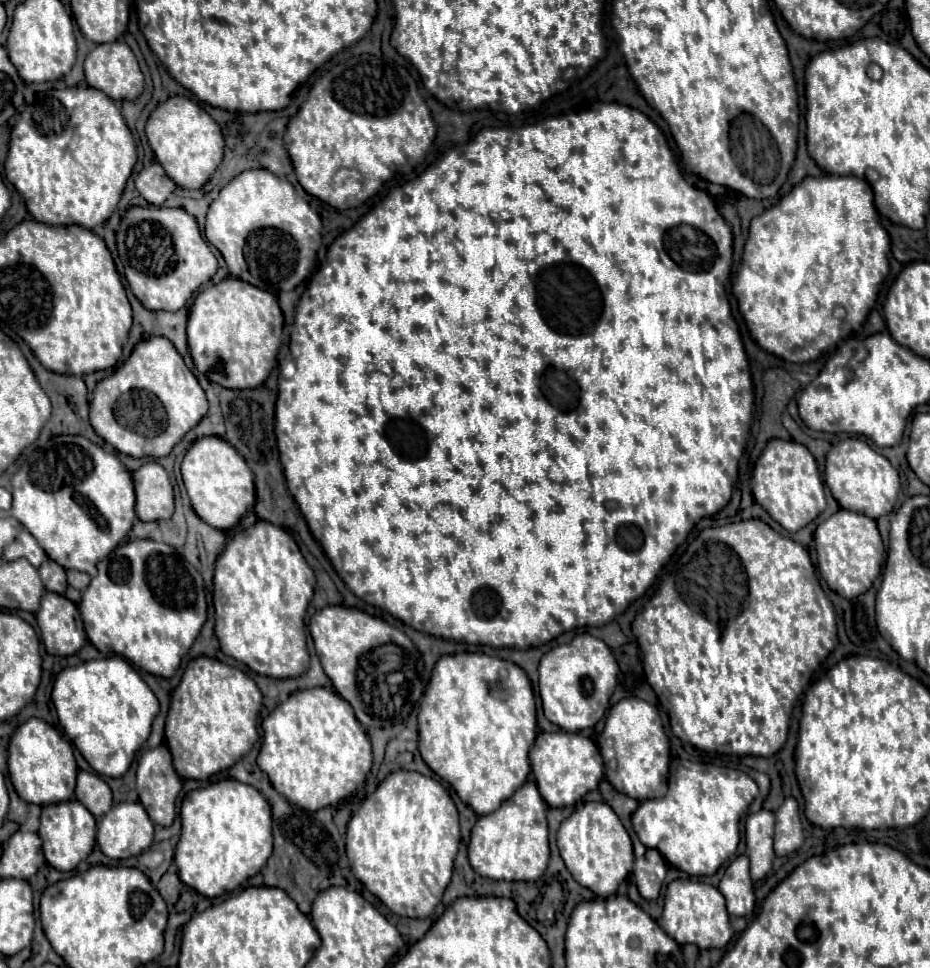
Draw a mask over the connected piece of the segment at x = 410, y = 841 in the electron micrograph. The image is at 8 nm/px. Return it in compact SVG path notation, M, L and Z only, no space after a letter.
M397 771L389 773L379 783L375 793L365 797L361 807L353 813L353 817L347 823L345 839L347 839L347 857L353 875L393 913L401 917L425 919L427 915L433 913L433 909L441 901L449 885L447 879L451 881L453 859L457 855L461 841L459 813L453 799L439 781L415 771Z

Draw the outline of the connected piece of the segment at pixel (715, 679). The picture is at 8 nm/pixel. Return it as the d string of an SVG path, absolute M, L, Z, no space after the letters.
M749 519L749 521L729 523L729 525L723 525L723 527L705 529L701 535L689 545L689 553L691 553L689 565L679 571L677 579L675 579L675 575L665 577L665 581L661 583L656 594L643 607L643 611L635 617L635 621L631 625L633 627L633 633L635 633L637 641L639 641L641 653L643 653L645 675L647 675L649 685L657 693L659 703L669 713L669 721L671 721L673 733L681 741L687 741L687 743L695 745L697 749L701 749L701 751L715 751L715 753L725 753L725 755L773 757L785 745L785 741L787 741L789 717L793 713L793 707L795 707L797 697L803 693L803 689L807 685L807 679L805 677L811 677L813 675L813 671L833 651L833 647L837 643L837 639L835 639L837 629L835 629L833 605L831 605L831 601L827 599L827 595L823 593L823 589L819 585L819 579L815 575L815 567L813 567L813 563L809 559L807 549L803 545L799 545L799 543L795 543L795 541L779 535L765 521L761 521L761 519Z

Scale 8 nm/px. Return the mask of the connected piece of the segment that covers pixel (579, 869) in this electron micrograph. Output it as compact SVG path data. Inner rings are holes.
M591 801L575 809L557 831L557 847L577 883L595 891L597 897L613 895L619 883L631 873L635 861L629 833L605 801Z

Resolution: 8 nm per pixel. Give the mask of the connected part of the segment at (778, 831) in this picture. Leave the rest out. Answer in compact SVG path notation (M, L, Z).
M787 797L775 811L775 853L787 855L799 849L803 843L803 827L799 819L799 807L793 797Z

